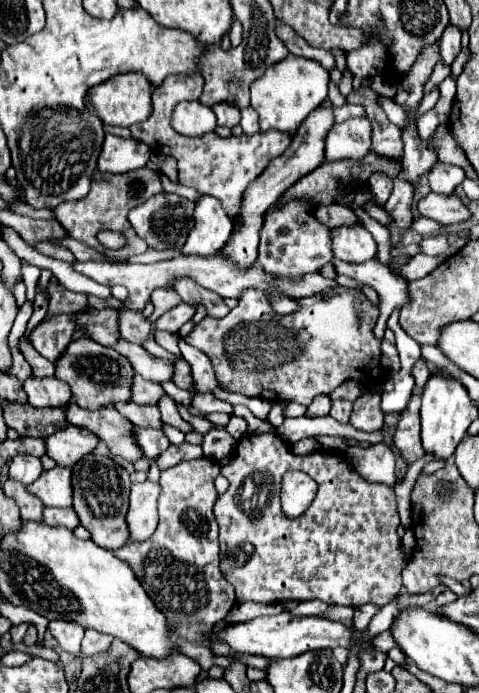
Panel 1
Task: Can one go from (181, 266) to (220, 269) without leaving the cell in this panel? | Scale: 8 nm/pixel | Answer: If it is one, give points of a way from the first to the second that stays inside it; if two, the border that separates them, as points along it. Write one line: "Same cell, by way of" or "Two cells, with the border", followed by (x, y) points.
Same cell, by way of (200, 266)

